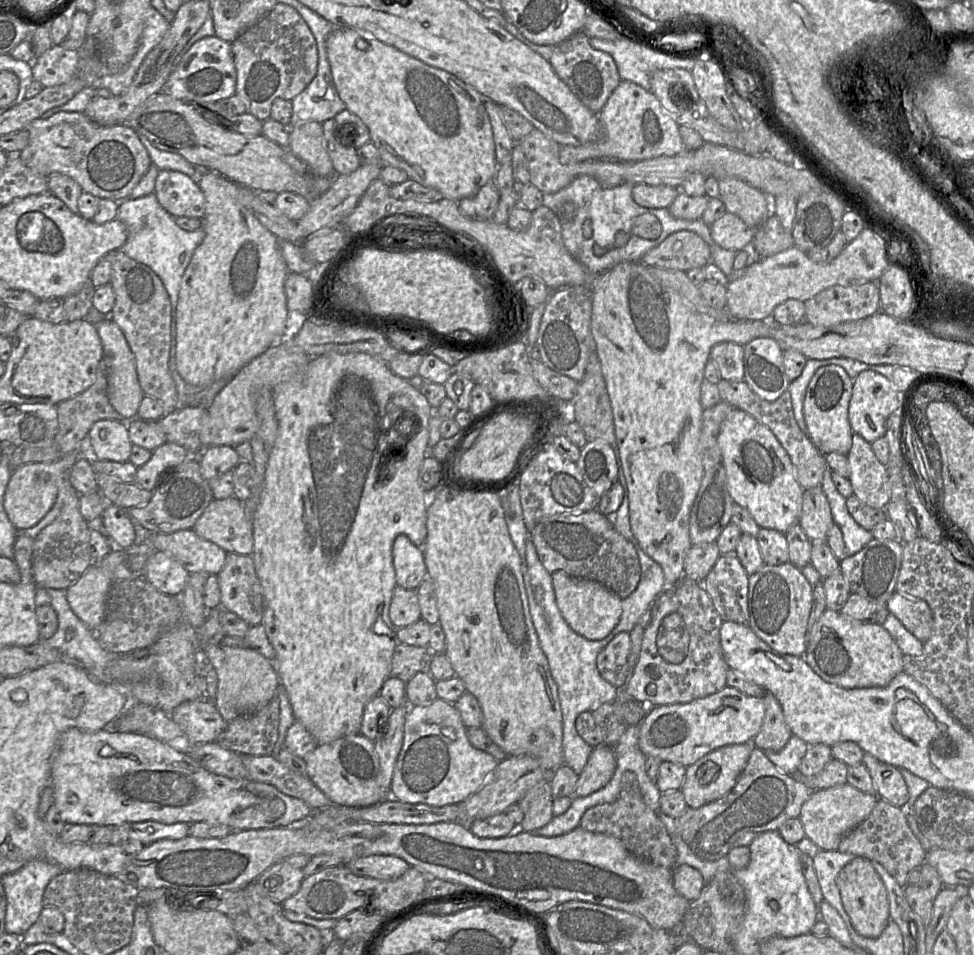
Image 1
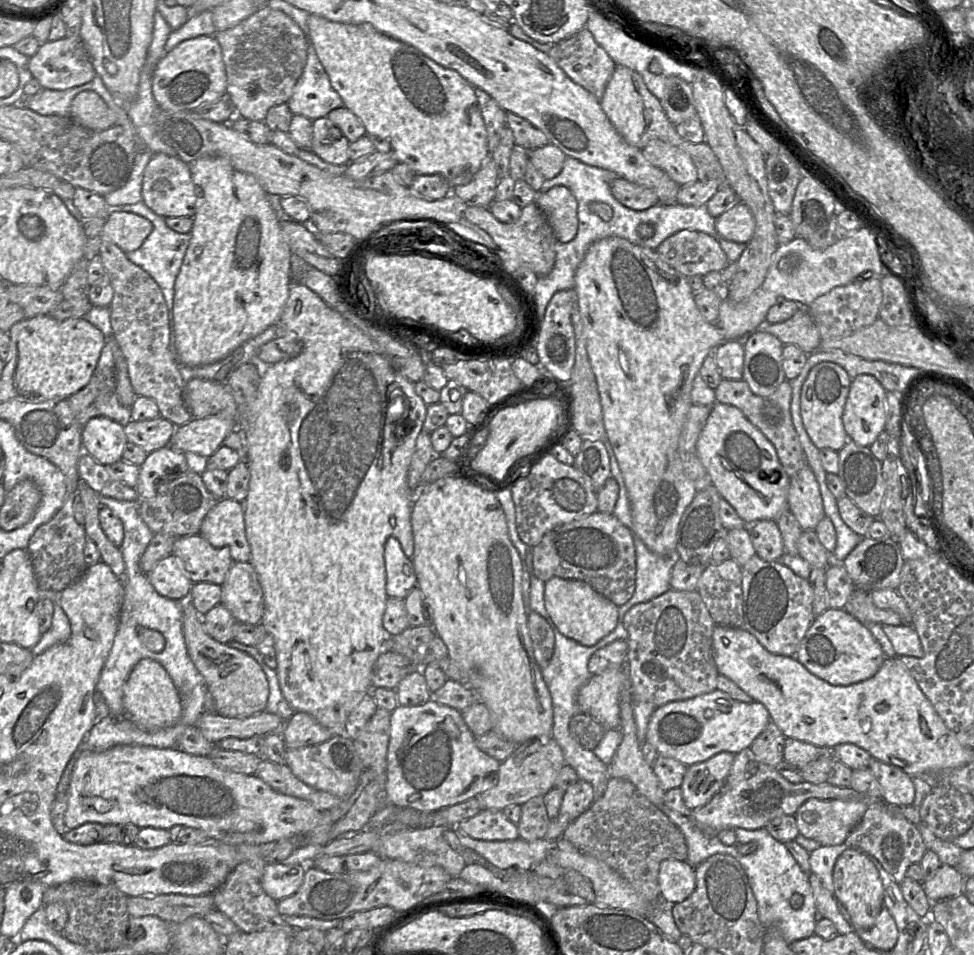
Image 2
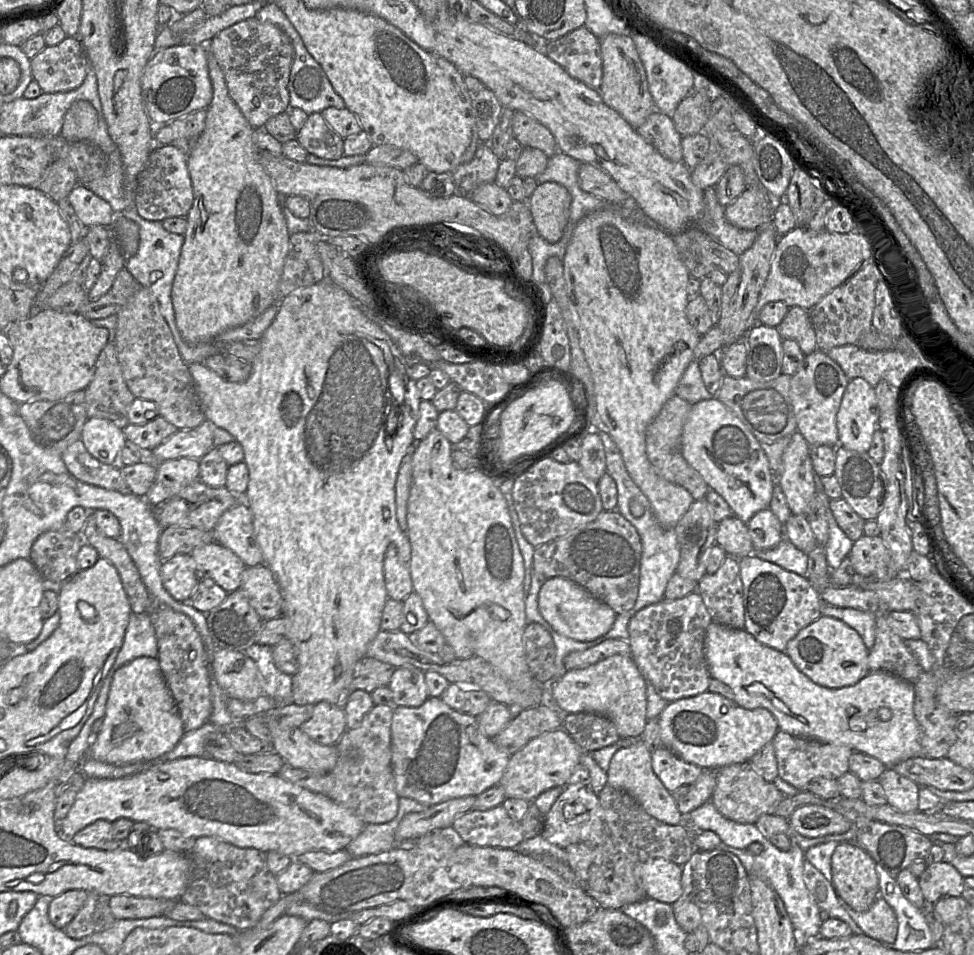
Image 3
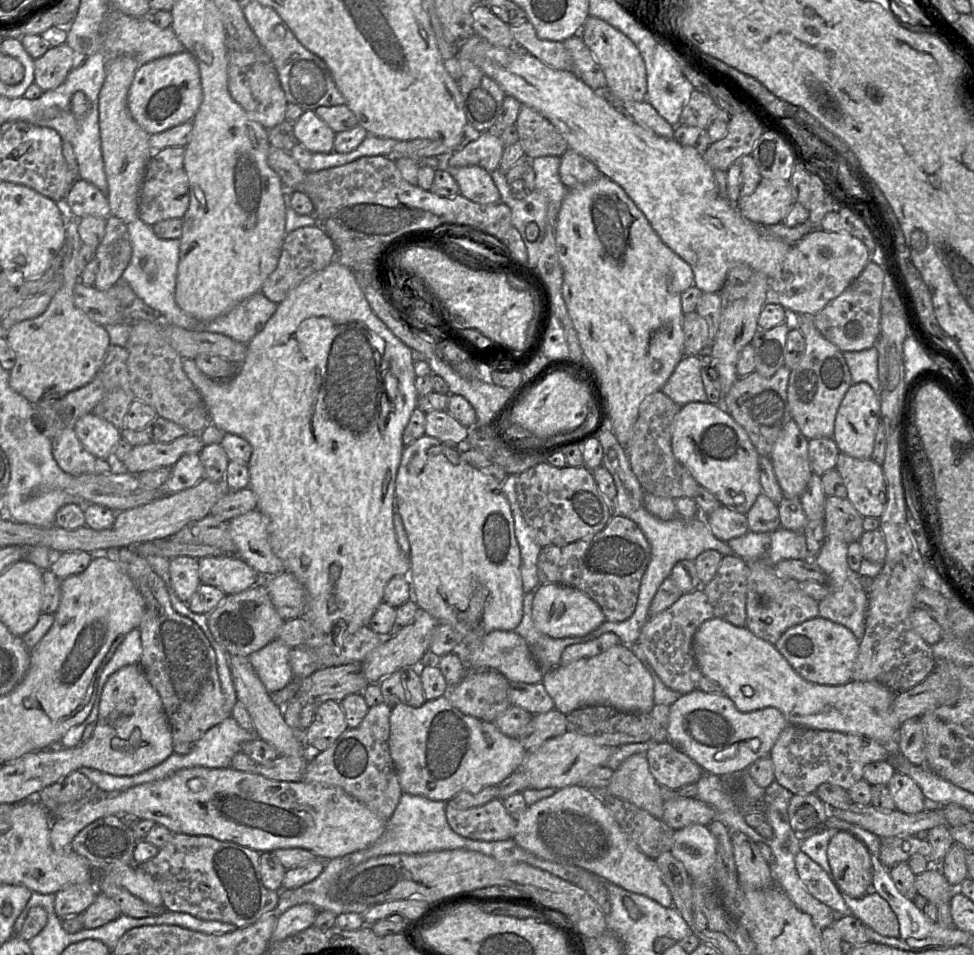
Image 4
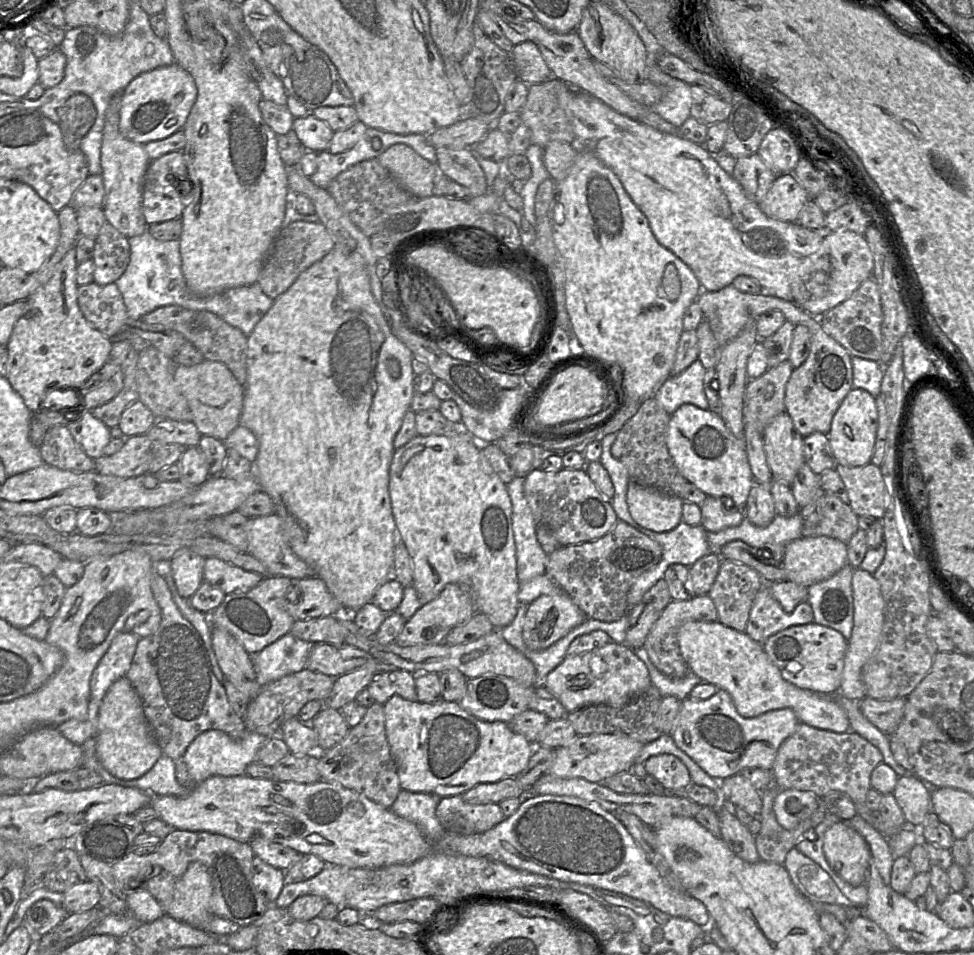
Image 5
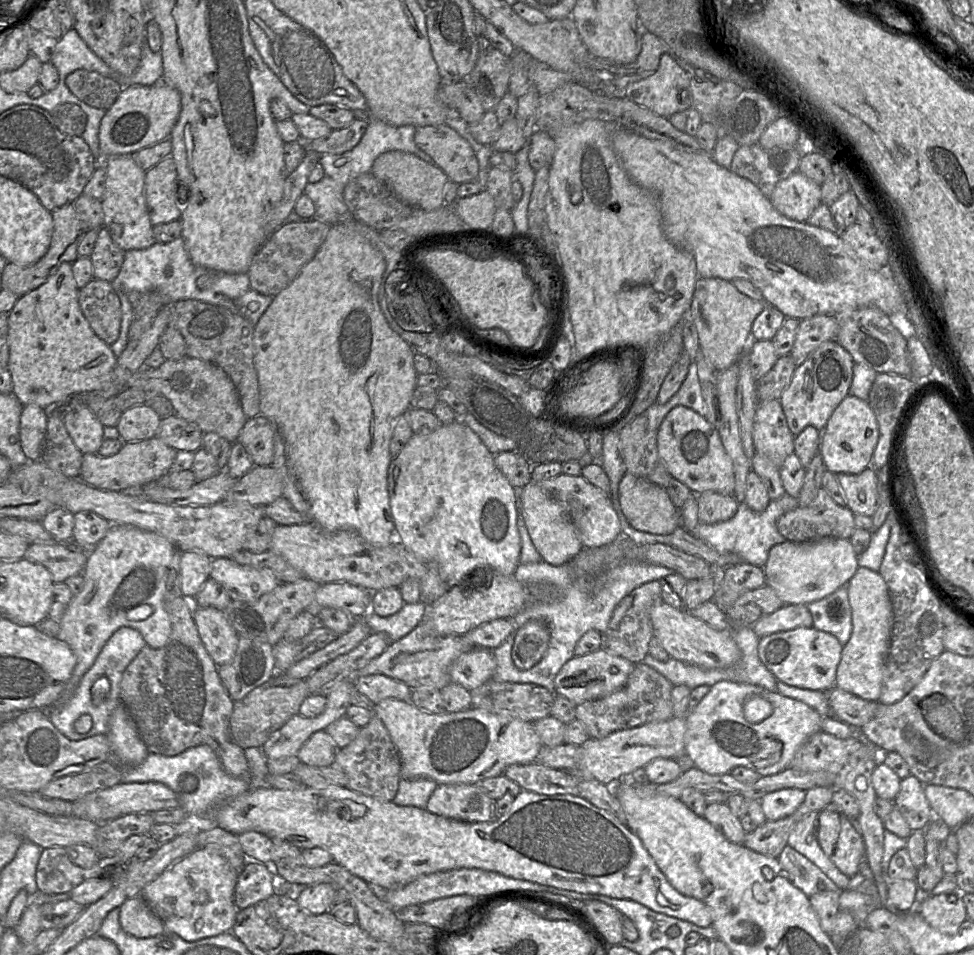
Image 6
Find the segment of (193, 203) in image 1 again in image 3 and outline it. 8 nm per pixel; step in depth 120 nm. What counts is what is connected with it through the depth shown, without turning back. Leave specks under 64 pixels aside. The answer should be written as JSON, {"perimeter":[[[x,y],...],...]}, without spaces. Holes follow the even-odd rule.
{"perimeter":[[[171,144],[156,147],[138,177],[134,206],[137,213],[146,220],[160,222],[171,217],[186,217],[193,199],[187,155]]]}

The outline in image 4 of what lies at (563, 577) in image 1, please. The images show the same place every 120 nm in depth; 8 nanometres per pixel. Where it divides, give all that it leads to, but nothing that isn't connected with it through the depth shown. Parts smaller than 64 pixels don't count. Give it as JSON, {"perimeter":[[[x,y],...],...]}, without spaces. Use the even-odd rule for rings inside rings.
{"perimeter":[[[556,583],[540,584],[532,603],[535,628],[551,638],[581,637],[597,629],[605,616],[599,605],[580,590]]]}

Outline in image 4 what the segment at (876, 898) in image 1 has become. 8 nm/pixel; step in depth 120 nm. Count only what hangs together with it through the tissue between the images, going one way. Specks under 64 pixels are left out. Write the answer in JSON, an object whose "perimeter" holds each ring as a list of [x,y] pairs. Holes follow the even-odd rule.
{"perimeter":[[[847,831],[837,832],[828,844],[827,858],[841,893],[861,898],[871,891],[872,855],[858,838]]]}

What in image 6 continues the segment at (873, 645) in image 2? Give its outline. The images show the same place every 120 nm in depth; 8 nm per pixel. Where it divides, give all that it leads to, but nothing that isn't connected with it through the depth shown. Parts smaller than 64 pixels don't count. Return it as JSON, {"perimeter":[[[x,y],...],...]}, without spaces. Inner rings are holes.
{"perimeter":[[[814,627],[795,628],[759,639],[758,656],[777,681],[797,688],[828,691],[835,687],[843,646],[838,639]]]}

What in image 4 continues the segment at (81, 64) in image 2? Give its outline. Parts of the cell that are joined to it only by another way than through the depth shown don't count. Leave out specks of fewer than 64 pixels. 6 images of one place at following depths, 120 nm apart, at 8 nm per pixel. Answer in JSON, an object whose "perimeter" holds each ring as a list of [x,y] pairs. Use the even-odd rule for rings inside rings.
{"perimeter":[[[66,43],[50,47],[44,55],[34,60],[34,82],[45,92],[57,88],[67,78],[74,60],[74,51]]]}

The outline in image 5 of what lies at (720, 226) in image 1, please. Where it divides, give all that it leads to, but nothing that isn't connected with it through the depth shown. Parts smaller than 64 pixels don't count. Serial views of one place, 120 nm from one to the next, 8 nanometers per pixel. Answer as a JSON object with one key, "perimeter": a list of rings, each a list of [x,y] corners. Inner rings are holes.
{"perimeter":[[[792,172],[778,174],[766,195],[758,203],[770,218],[796,223],[809,196]]]}

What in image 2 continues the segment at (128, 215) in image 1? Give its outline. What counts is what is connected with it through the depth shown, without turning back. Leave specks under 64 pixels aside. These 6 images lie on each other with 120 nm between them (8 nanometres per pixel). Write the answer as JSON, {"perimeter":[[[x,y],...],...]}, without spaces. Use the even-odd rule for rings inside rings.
{"perimeter":[[[142,201],[136,204],[127,204],[111,209],[112,211],[129,212],[140,215],[149,220],[153,225],[153,230],[144,240],[143,244],[137,250],[128,252],[126,255],[132,263],[145,270],[159,285],[168,308],[170,330],[169,350],[176,351],[175,323],[173,313],[174,285],[183,263],[183,259],[191,239],[191,234],[179,233],[169,228],[165,222],[165,218],[154,213]]]}

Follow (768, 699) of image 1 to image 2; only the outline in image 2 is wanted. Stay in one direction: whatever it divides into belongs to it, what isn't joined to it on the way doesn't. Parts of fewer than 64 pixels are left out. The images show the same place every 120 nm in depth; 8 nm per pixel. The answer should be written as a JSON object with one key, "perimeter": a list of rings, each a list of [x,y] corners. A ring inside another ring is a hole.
{"perimeter":[[[770,720],[763,732],[753,741],[750,748],[756,759],[771,767],[778,767],[783,761],[786,737]]]}

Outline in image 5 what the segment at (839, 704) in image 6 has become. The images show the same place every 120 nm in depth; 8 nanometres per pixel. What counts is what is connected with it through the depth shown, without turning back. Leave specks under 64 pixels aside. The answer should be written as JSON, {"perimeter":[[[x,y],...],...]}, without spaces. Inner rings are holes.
{"perimeter":[[[865,697],[859,707],[865,718],[886,735],[892,735],[904,717],[906,698],[878,700]]]}

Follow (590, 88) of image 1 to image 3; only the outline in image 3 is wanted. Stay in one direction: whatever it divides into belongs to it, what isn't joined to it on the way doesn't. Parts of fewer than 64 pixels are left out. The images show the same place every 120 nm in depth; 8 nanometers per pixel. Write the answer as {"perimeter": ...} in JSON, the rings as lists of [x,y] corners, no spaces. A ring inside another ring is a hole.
{"perimeter":[[[585,26],[549,41],[546,55],[571,77],[599,90],[603,74],[599,38]]]}

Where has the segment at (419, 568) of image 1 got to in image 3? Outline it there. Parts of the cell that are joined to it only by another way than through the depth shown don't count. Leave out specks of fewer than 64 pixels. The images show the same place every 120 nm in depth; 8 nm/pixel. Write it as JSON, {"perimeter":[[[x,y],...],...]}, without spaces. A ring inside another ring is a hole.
{"perimeter":[[[389,544],[383,562],[386,592],[390,599],[403,602],[413,592],[409,567],[399,559],[397,548]]]}

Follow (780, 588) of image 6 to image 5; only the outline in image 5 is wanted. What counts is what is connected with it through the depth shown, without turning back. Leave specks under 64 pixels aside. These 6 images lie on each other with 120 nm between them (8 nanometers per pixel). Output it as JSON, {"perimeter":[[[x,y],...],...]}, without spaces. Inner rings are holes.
{"perimeter":[[[828,536],[801,537],[786,545],[781,564],[787,581],[809,588],[848,564],[847,544]]]}

